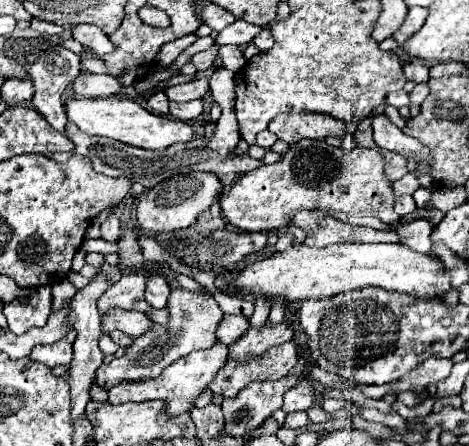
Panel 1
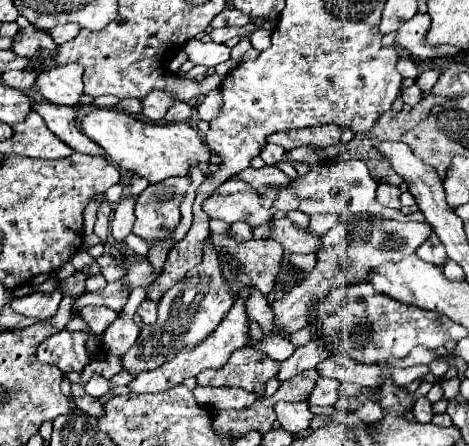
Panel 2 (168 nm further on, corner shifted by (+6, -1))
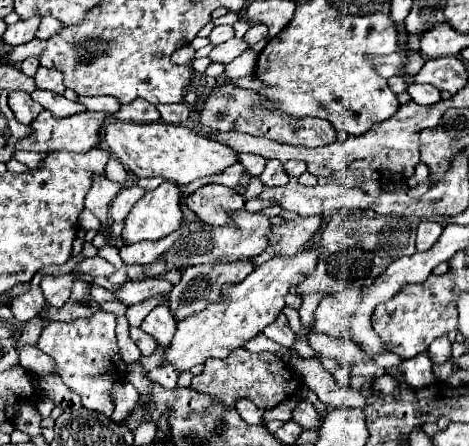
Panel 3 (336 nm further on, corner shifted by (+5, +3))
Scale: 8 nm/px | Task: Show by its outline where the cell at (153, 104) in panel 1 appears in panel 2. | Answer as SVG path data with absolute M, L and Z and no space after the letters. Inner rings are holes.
M126 98L126 100L120 100L118 108L122 108L124 112L130 112L130 114L142 114L142 100L138 98Z

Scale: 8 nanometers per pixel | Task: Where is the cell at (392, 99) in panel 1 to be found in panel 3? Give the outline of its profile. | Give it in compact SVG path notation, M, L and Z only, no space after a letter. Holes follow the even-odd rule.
M411 84L407 88L407 92L409 92L409 96L415 104L427 106L427 104L435 104L435 102L441 100L441 92L431 84Z

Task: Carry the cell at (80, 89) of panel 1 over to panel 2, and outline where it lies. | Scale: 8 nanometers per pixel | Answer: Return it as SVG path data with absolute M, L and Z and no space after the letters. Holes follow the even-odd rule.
M66 64L56 70L42 72L36 80L38 92L52 104L78 106L84 96L82 72L84 68L80 64Z

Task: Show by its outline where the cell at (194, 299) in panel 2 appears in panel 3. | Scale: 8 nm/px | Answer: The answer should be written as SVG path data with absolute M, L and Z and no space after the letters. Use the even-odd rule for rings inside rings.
M239 260L235 264L201 264L201 266L187 268L181 276L181 282L173 286L169 294L169 308L173 310L173 316L177 320L185 320L187 316L201 312L207 304L219 300L219 292L223 284L235 284L245 276L249 276L253 270L255 270L255 264L251 260Z

